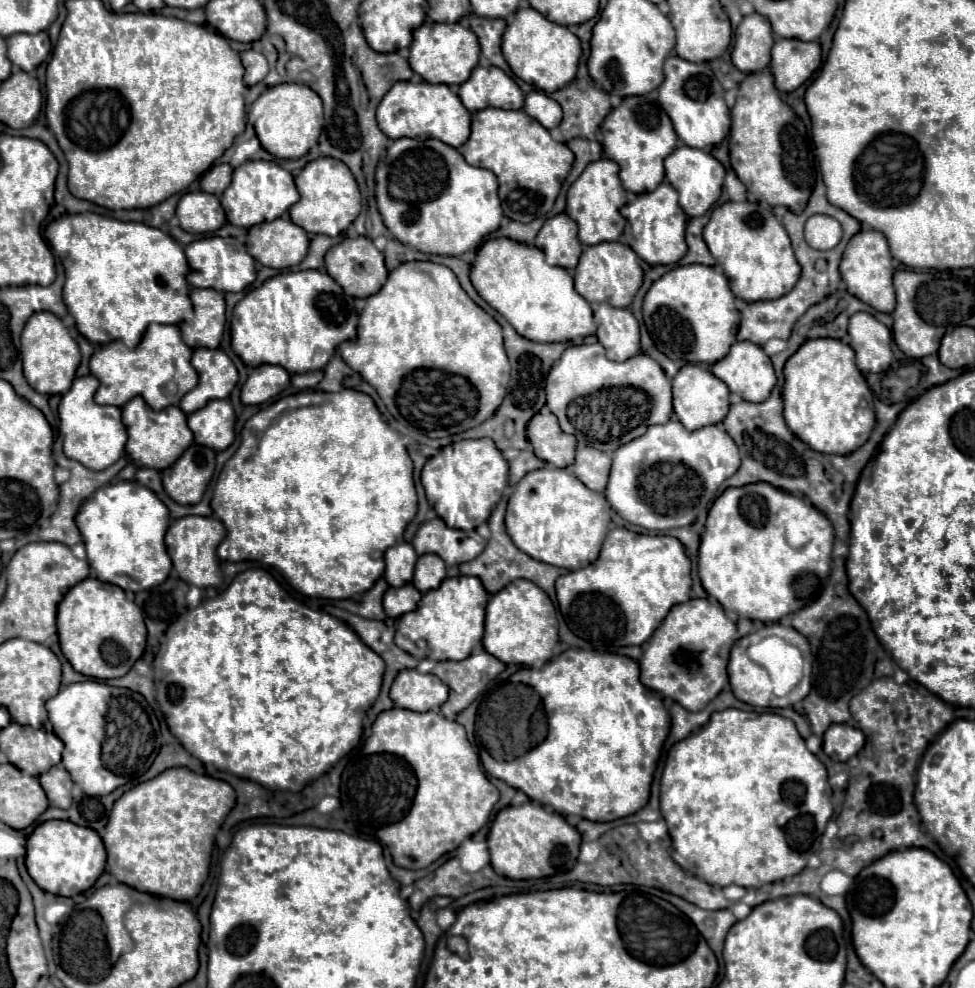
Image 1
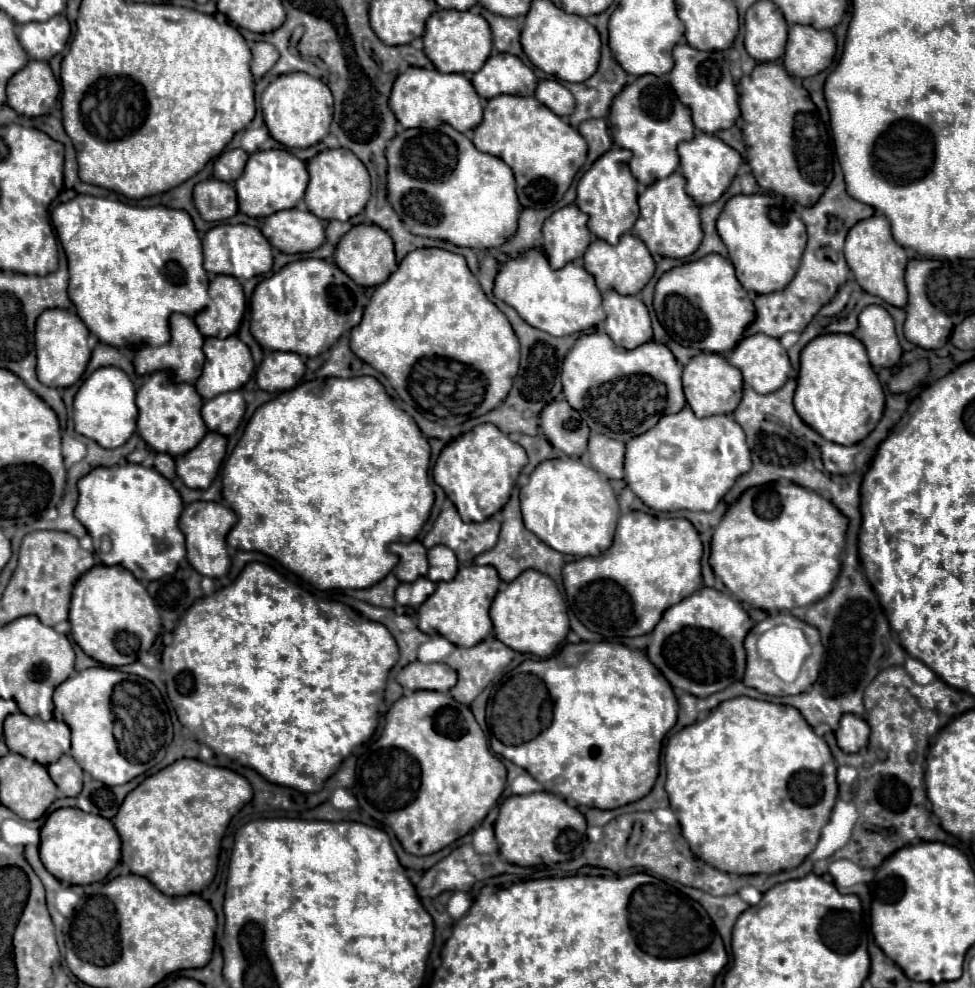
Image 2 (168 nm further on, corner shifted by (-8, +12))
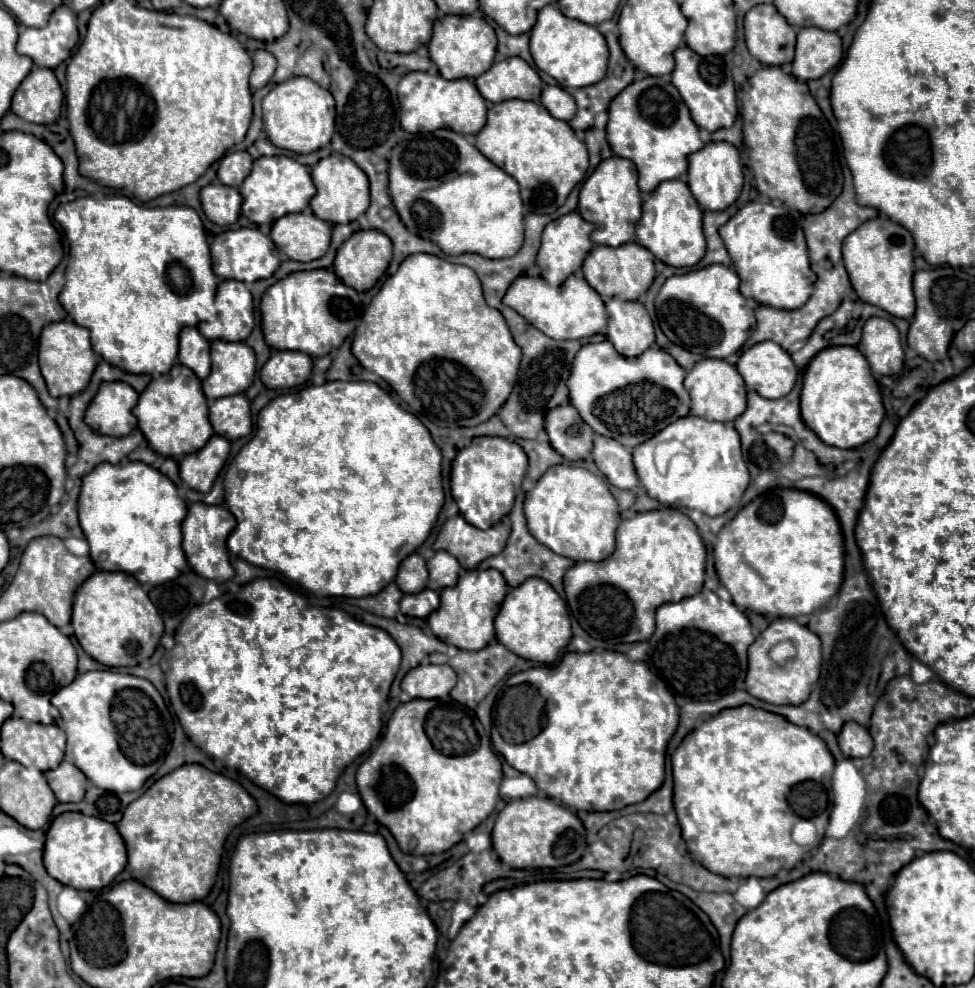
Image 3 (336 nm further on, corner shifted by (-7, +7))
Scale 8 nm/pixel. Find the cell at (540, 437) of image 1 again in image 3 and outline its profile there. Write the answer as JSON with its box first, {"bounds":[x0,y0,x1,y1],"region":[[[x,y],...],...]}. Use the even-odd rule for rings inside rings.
{"bounds":[546,405,596,461],"region":[[[560,405],[546,415],[546,433],[550,437],[550,445],[566,461],[582,461],[590,455],[596,435],[572,405]]]}

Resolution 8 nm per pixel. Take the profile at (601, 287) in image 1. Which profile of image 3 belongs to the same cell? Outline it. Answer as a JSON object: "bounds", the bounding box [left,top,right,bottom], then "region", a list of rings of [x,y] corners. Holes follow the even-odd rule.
{"bounds":[582,243,656,301],"region":[[[626,243],[620,247],[594,247],[582,265],[582,273],[586,281],[602,297],[618,297],[622,301],[636,301],[640,295],[644,295],[650,289],[656,277],[654,255],[638,243]]]}

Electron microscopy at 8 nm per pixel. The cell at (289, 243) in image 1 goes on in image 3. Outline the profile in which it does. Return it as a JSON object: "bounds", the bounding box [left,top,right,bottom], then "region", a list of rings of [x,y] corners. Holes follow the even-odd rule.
{"bounds":[270,213,332,261],"region":[[[310,213],[284,215],[270,233],[278,249],[294,261],[320,259],[330,247],[330,235],[332,225]]]}

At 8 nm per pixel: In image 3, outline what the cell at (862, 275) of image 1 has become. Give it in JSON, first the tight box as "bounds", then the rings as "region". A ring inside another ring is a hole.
{"bounds":[842,215,914,319],"region":[[[878,215],[876,219],[862,223],[854,233],[846,237],[842,253],[850,283],[864,303],[876,305],[900,319],[914,317],[914,239],[906,227],[894,223],[886,215]]]}

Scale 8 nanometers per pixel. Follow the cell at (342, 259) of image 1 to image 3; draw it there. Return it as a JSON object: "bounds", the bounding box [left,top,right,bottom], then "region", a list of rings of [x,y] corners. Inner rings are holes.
{"bounds":[334,229,392,291],"region":[[[370,229],[370,231],[356,231],[338,249],[336,259],[334,259],[334,269],[336,269],[334,273],[342,279],[342,283],[350,285],[352,289],[368,291],[384,275],[390,259],[392,259],[392,243],[382,231],[374,231],[374,229]]]}

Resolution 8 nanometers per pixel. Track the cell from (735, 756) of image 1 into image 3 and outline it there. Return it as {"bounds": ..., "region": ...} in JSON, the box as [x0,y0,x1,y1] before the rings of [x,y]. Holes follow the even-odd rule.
{"bounds":[672,705,834,877],"region":[[[750,705],[720,711],[688,733],[672,755],[674,809],[688,853],[708,871],[724,877],[770,877],[780,869],[792,869],[812,847],[796,845],[790,831],[800,819],[812,819],[818,827],[818,841],[822,839],[830,815],[832,773],[834,757],[810,729]]]}

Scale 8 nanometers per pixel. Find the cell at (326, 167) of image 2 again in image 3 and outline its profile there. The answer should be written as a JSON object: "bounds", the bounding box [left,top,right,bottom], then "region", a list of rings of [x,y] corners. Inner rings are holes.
{"bounds":[310,153,370,225],"region":[[[332,153],[330,157],[318,161],[318,165],[312,169],[312,179],[314,179],[318,193],[312,197],[310,207],[312,207],[314,215],[320,217],[322,221],[328,221],[334,225],[336,223],[350,223],[350,221],[358,219],[358,215],[362,215],[370,205],[368,177],[348,157]]]}

